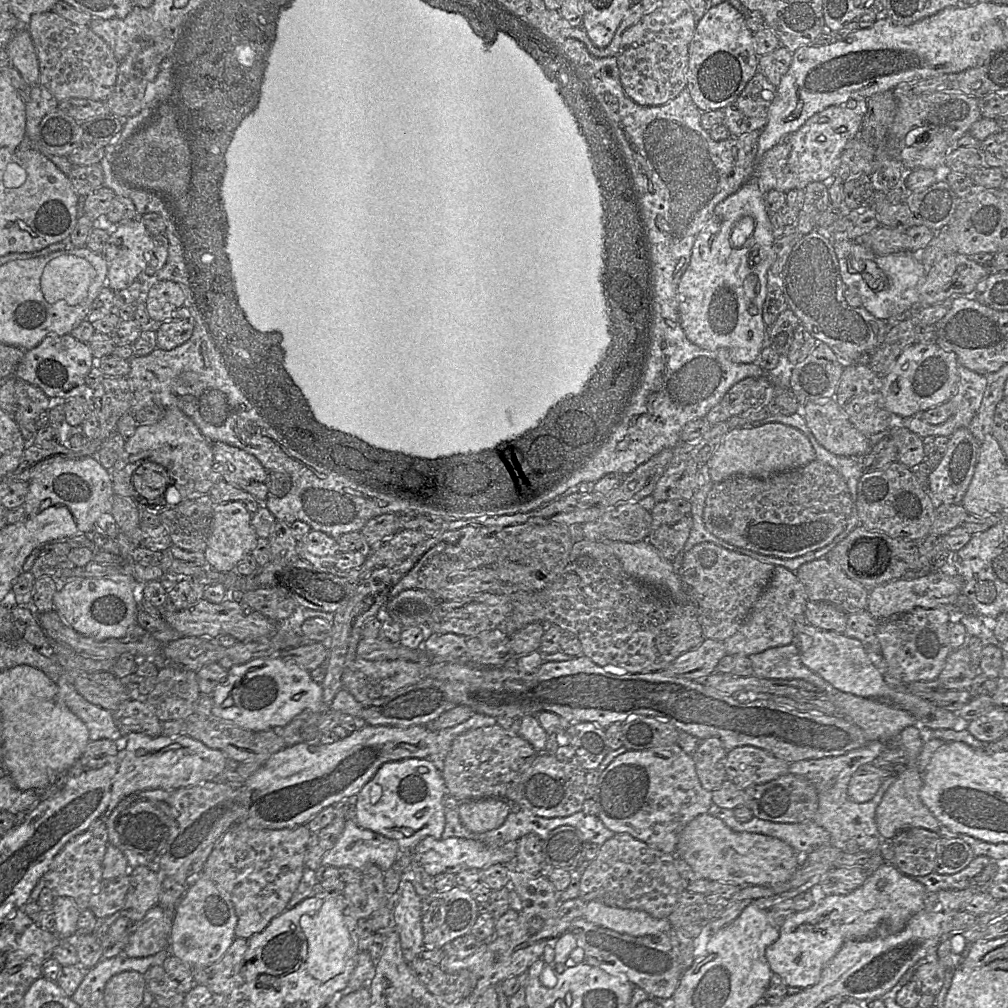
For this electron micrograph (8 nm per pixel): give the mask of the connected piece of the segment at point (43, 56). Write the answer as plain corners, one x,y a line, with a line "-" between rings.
50,10
34,14
26,29
31,35
39,61
39,84
59,102
69,98
108,99
117,80
119,61
105,41
89,26
74,24

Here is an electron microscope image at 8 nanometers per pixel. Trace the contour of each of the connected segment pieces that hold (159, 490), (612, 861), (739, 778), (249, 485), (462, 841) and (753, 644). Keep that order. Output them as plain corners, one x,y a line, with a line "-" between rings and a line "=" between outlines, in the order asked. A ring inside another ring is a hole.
142,462
134,471
132,482
135,490
146,499
160,496
169,485
169,474
160,464
=
614,834
599,847
599,852
584,871
579,885
579,898
607,906
641,910
654,918
668,918
684,890
676,867
676,854
649,847
629,834
=
750,745
739,746
726,753
726,780
743,790
789,773
788,766
788,762
763,749
=
212,442
214,466
221,480
264,502
269,496
268,474
256,457
223,442
=
431,836
422,839
414,848
412,863
419,864
432,877
441,873
457,873
467,869
483,869
494,864
514,863
516,857
516,842
506,842
501,846
487,846
481,842
459,837
435,839
=
776,566
769,584
755,602
744,623
734,635
723,641
726,654
750,656
769,648
792,643
799,629
807,624
805,618
807,601
804,588
796,574
784,567

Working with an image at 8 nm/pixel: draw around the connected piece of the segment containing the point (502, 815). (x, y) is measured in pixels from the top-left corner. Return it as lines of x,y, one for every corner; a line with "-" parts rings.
497,798
462,801
457,811
461,823
473,833
498,828
510,814
507,801

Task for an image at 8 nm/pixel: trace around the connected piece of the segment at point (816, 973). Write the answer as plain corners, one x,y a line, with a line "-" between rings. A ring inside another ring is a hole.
884,862
877,870
873,873
868,874
864,883
855,889
854,891
846,894
846,895
827,895
827,896
818,896
816,902
808,909
804,911
794,912
791,914
785,922
778,928
779,937
778,939
769,945
765,950
765,957
768,961
771,971
774,974
777,974
781,977
783,982
787,987
796,987
801,989
806,989
815,983
818,982
823,968
828,964
828,962
836,955
836,953
840,950
842,945
849,940
855,939
863,939
869,938
873,936
887,936
890,934
895,934
902,931
909,919
916,914
917,912
923,910
925,908
925,896
926,889
923,884
918,882
915,878
904,875
901,873
892,863

